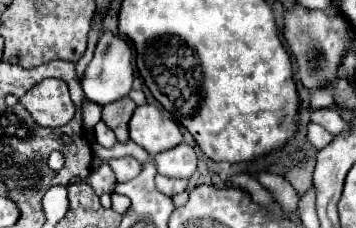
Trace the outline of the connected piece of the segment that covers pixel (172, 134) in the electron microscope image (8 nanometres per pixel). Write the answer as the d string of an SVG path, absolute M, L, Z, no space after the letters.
M155 104L137 106L129 120L129 138L149 154L173 148L183 140L179 124Z

